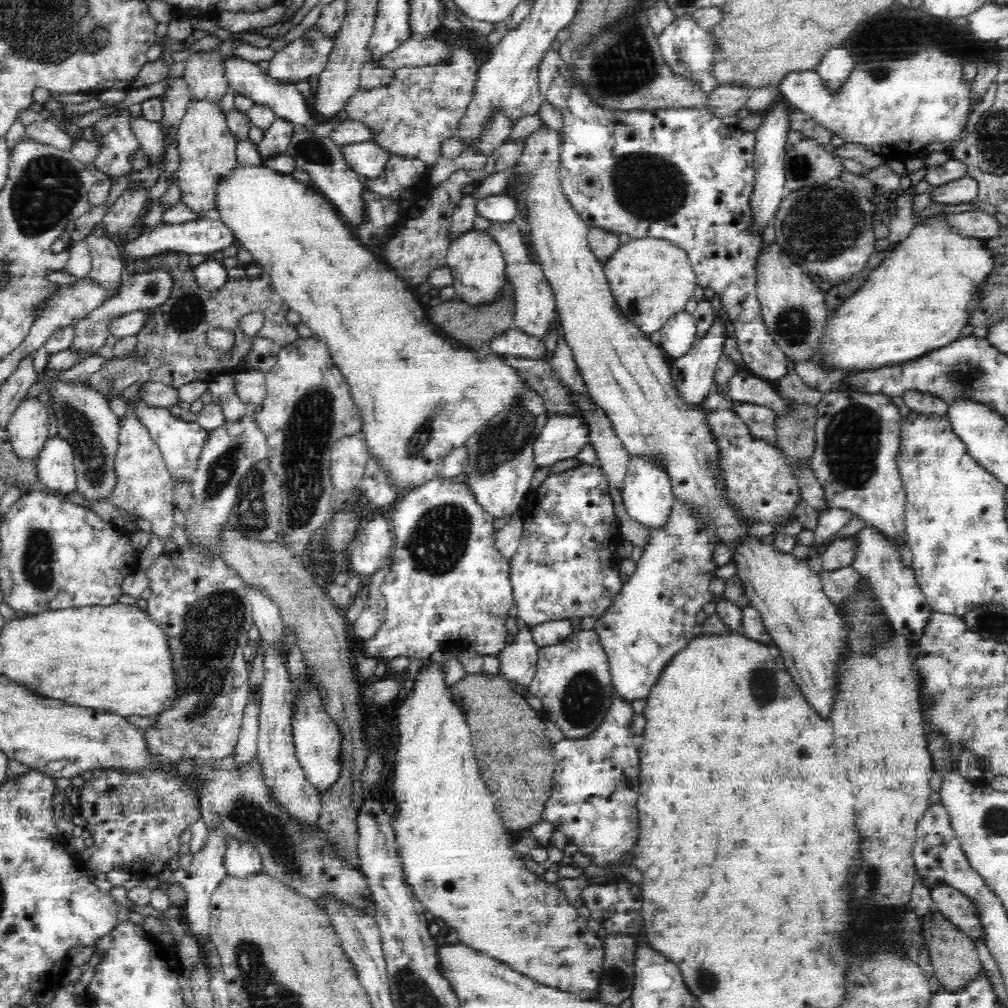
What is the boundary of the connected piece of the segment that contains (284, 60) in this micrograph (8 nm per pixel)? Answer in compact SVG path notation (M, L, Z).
M311 26L301 37L272 56L265 73L285 85L306 81L326 68L332 48L332 41Z

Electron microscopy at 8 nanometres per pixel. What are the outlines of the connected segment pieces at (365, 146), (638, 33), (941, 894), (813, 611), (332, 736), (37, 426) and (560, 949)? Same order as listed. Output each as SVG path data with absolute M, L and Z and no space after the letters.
M372 141L352 142L341 147L343 157L359 176L376 176L384 170L388 154Z
M647 8L625 9L608 24L584 36L573 52L572 72L582 82L592 104L605 111L657 111L669 108L702 108L706 93L688 75L674 72L664 61L659 37L652 28Z
M934 888L931 891L934 907L952 921L958 928L961 928L968 937L981 935L980 923L976 920L973 908L970 908L969 901L965 900L958 891L950 888Z
M761 538L748 540L736 553L737 575L742 579L749 604L755 606L769 630L772 643L783 656L788 675L791 676L803 697L818 712L822 719L831 720L831 712L842 687L847 660L851 657L851 637L844 616L830 603L823 591L821 576L810 570L806 560L796 559L791 554L779 553L772 545L765 544Z
M314 685L308 686L307 695L303 703L299 705L301 709L293 718L296 754L307 780L321 795L327 794L340 778L342 772L341 756L343 754L344 733L320 706L318 690L315 689Z
M27 399L8 422L8 443L12 455L21 463L35 463L46 442L49 414L43 405Z
M428 664L415 680L413 693L398 708L399 731L398 747L394 756L394 800L399 810L392 819L392 830L396 841L396 858L400 859L402 872L405 874L404 881L412 890L414 897L422 904L427 913L434 917L441 918L447 925L454 928L458 934L461 945L474 948L479 952L486 953L504 961L510 968L516 969L526 976L532 977L532 980L540 981L552 988L560 989L564 992L571 992L582 1000L592 999L596 986L598 986L598 976L600 976L600 964L602 964L603 942L601 934L591 924L589 920L581 919L577 915L577 910L570 905L570 902L556 890L553 884L548 884L543 878L535 878L529 872L526 872L524 863L520 856L512 850L513 845L507 828L500 822L498 814L494 812L494 800L490 792L486 790L482 778L480 778L480 768L476 766L476 758L472 754L472 744L470 744L470 730L464 721L464 715L456 705L450 702L448 688L445 688L442 676L438 670L439 667L434 664Z

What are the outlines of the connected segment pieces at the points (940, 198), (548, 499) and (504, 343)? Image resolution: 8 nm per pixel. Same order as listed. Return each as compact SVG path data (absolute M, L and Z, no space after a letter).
M970 175L932 190L933 202L942 204L966 204L980 196L978 181Z
M583 464L550 475L540 488L532 490L531 502L520 512L524 519L521 542L508 566L513 588L513 606L516 607L517 616L526 625L533 627L543 622L574 616L597 618L620 590L622 580L615 552L622 539L615 519L614 505L606 491L608 485L609 482L598 465Z
M515 327L508 328L500 336L493 338L486 349L499 352L499 354L509 354L510 356L550 360L548 348L544 345L542 338L532 336Z

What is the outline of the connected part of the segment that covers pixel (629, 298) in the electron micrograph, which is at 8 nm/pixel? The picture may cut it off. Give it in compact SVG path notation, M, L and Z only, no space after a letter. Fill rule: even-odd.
M631 239L608 256L603 271L620 312L646 337L660 330L672 314L691 306L689 298L697 286L686 253L662 239Z

